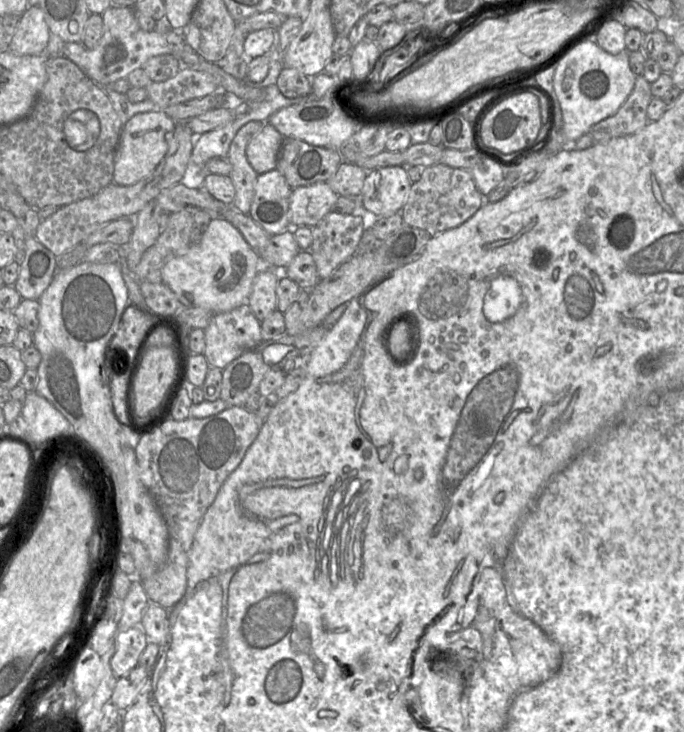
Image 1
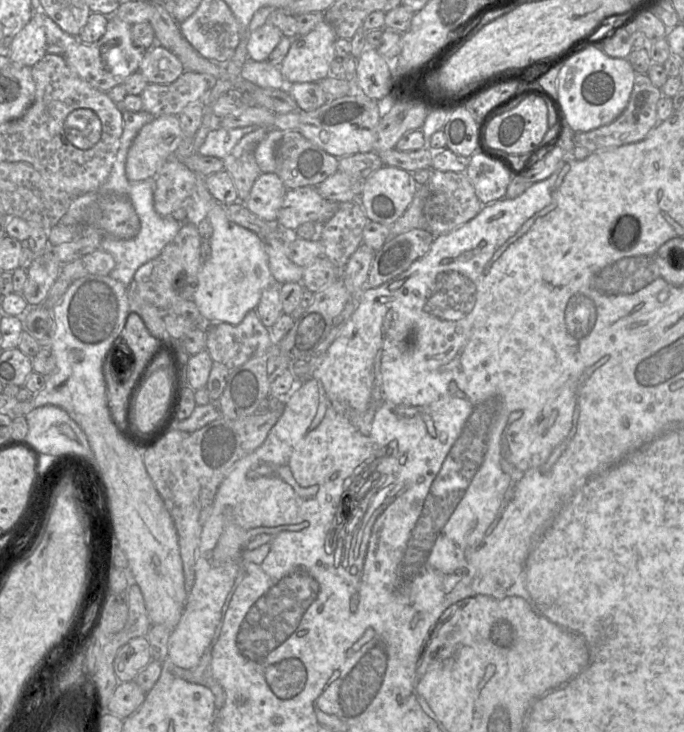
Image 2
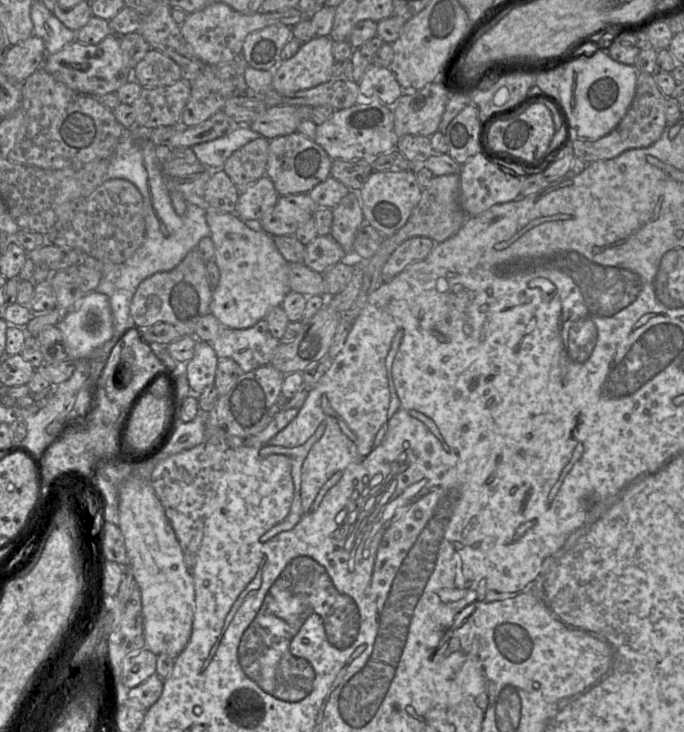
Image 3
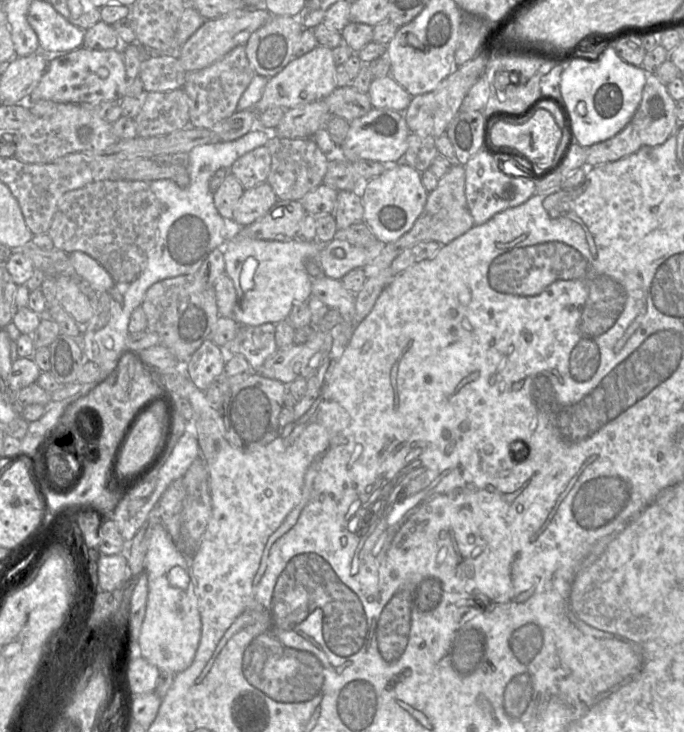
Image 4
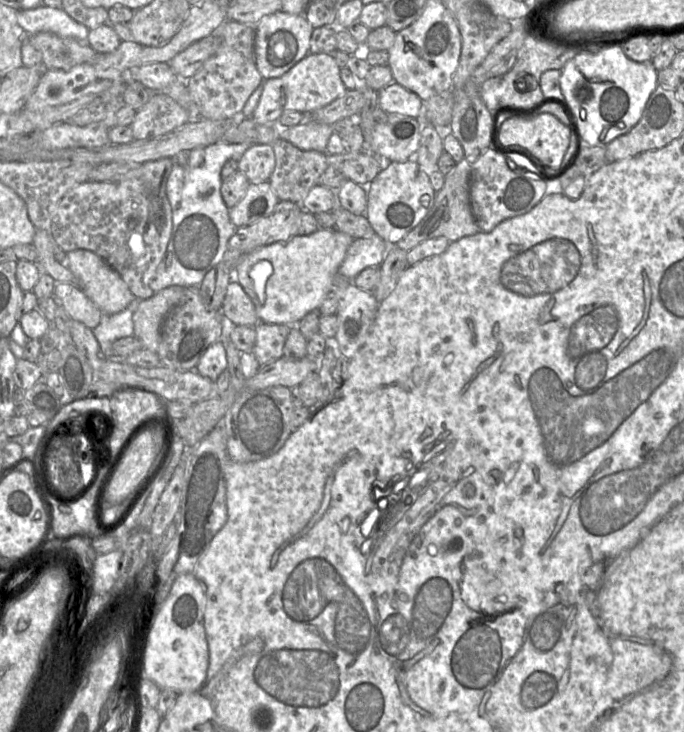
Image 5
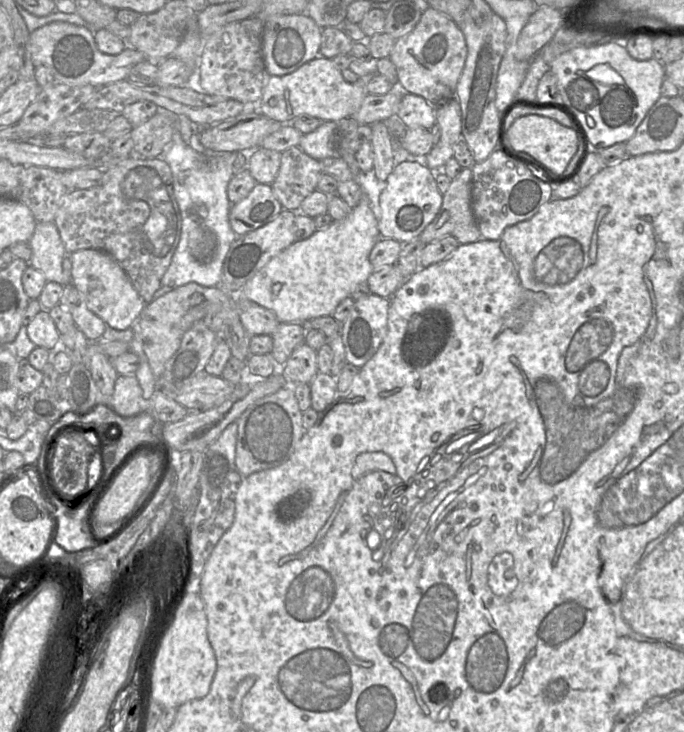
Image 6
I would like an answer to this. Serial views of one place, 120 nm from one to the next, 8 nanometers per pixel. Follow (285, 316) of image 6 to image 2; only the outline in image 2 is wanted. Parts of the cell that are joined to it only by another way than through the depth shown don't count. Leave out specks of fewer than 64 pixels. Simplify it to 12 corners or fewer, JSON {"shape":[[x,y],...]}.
{"shape":[[205,216],[210,258],[192,300],[204,322],[239,324],[275,280],[264,240]]}

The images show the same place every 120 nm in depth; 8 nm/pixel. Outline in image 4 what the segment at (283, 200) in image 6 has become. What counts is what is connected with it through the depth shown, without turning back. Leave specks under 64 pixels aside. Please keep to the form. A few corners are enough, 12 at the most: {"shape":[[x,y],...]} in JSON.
{"shape":[[272,137],[267,181],[279,200],[323,183],[330,157],[311,137]]}

